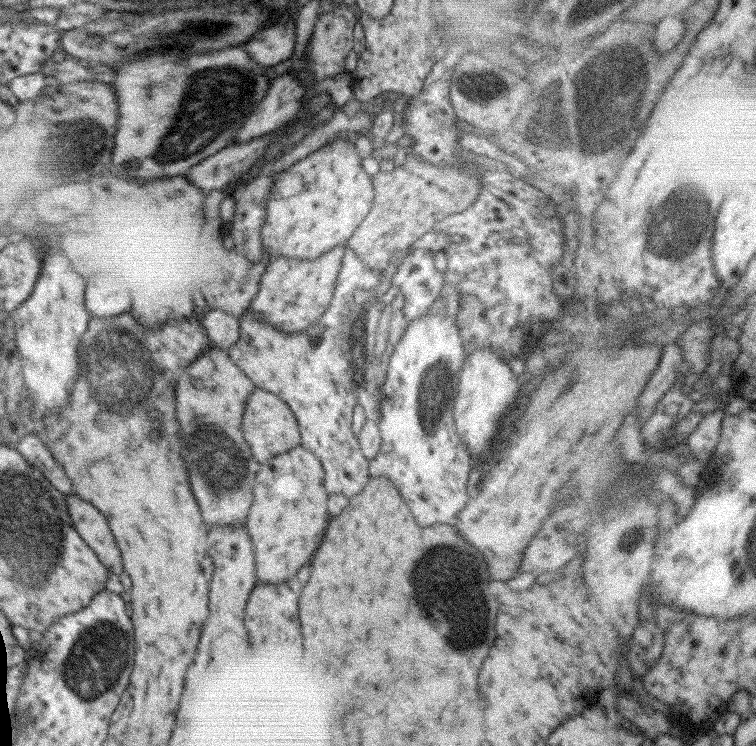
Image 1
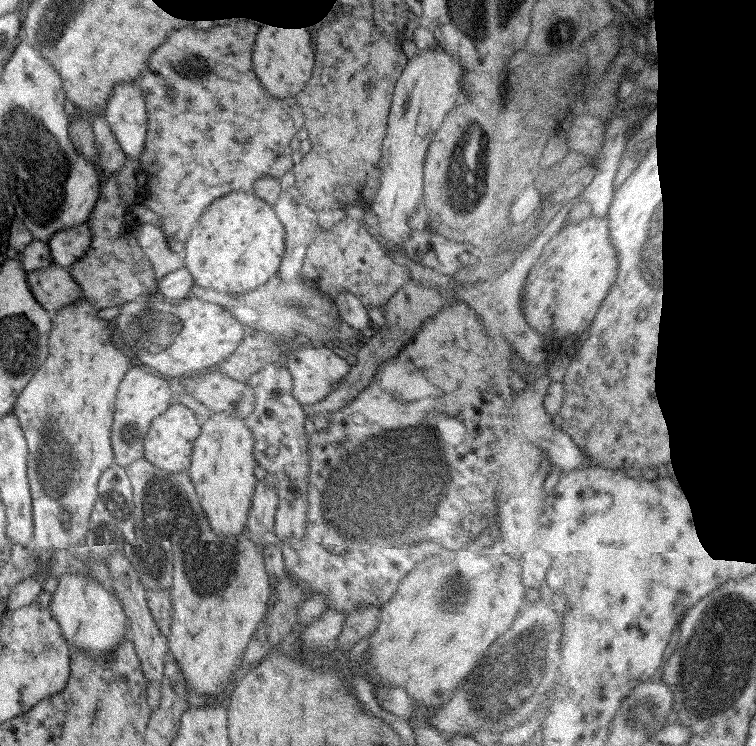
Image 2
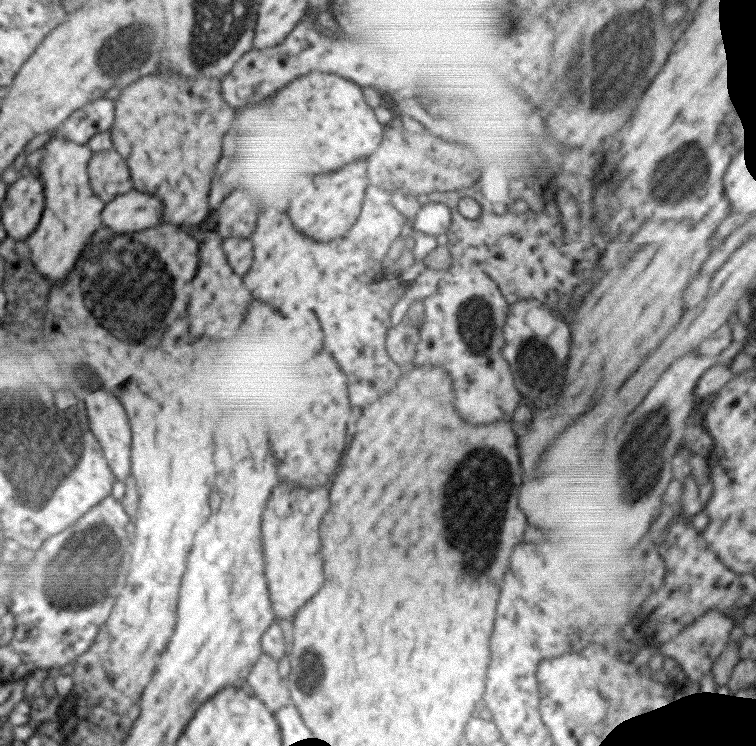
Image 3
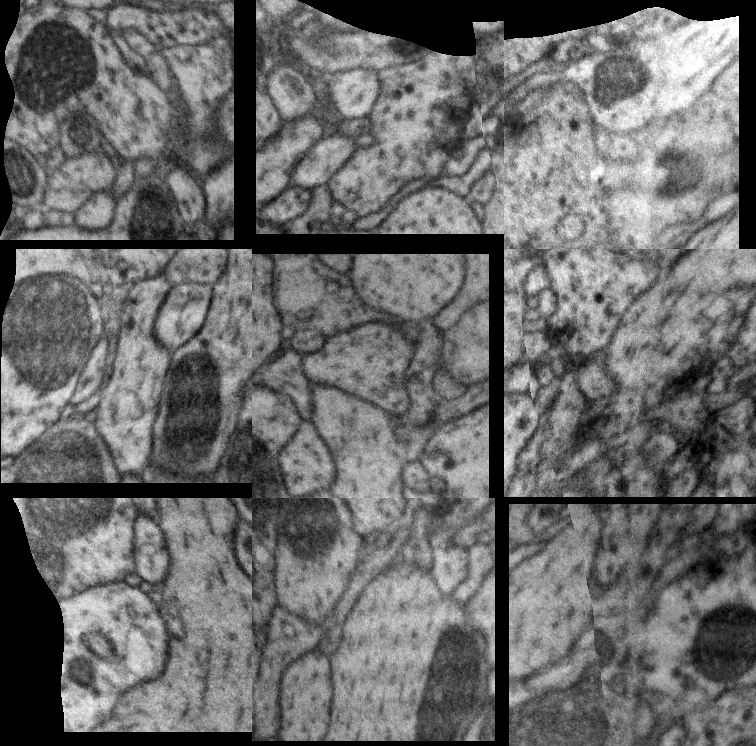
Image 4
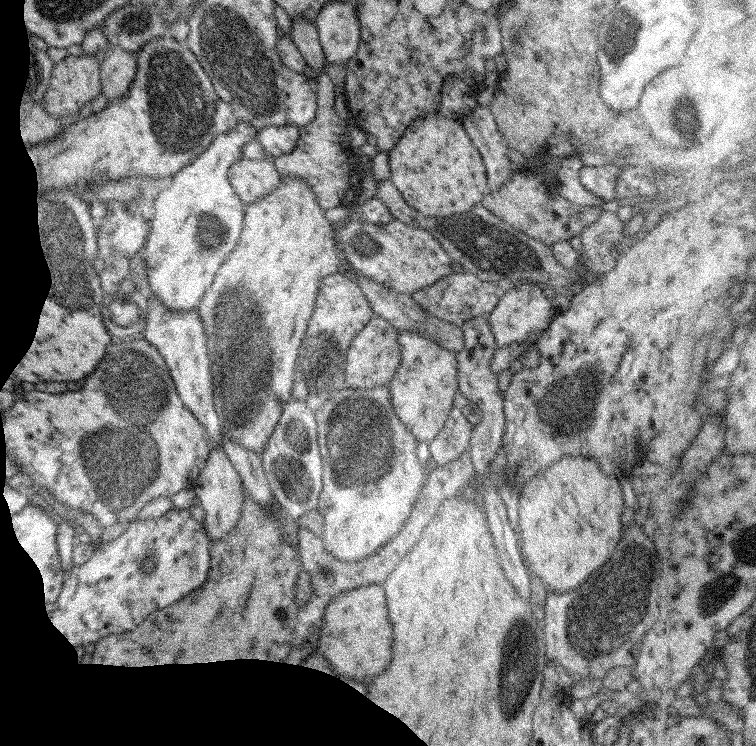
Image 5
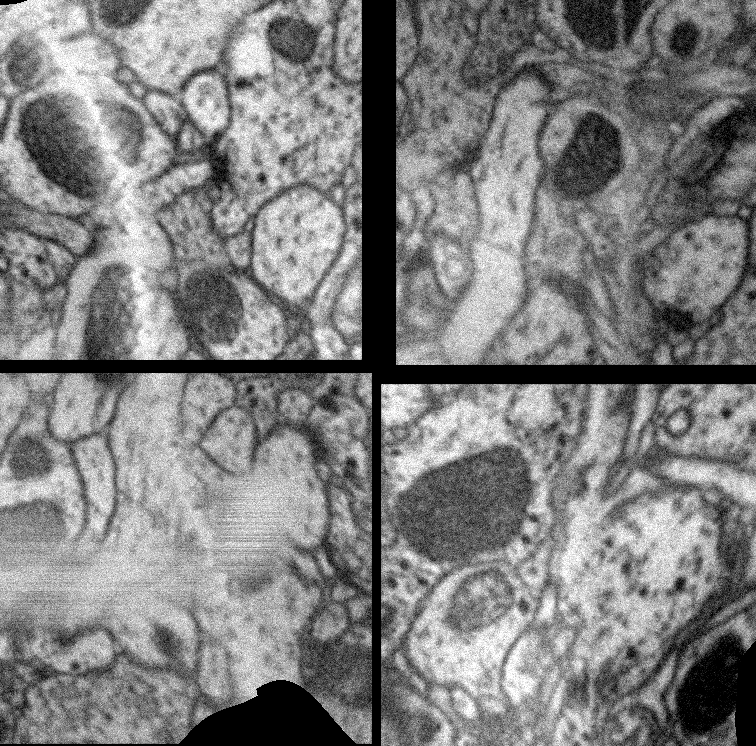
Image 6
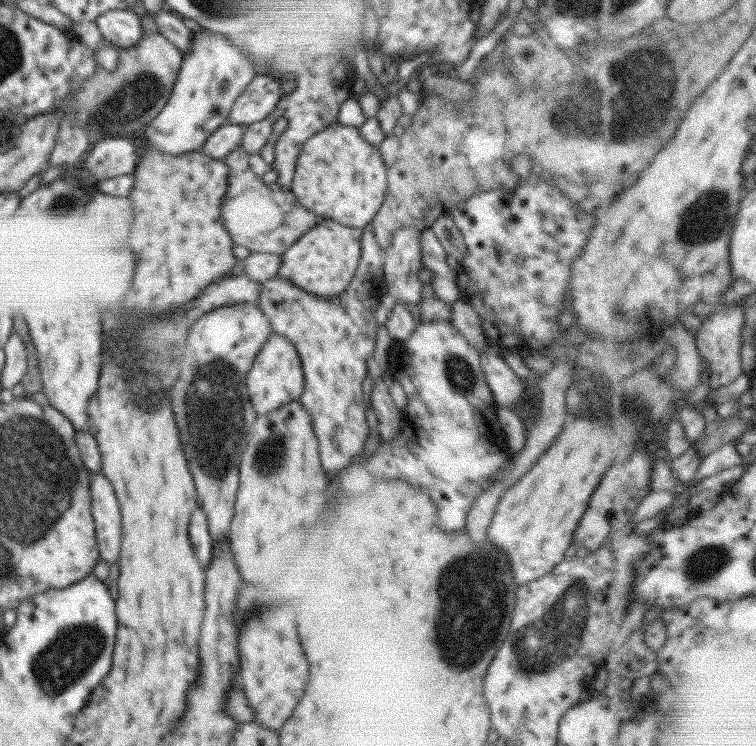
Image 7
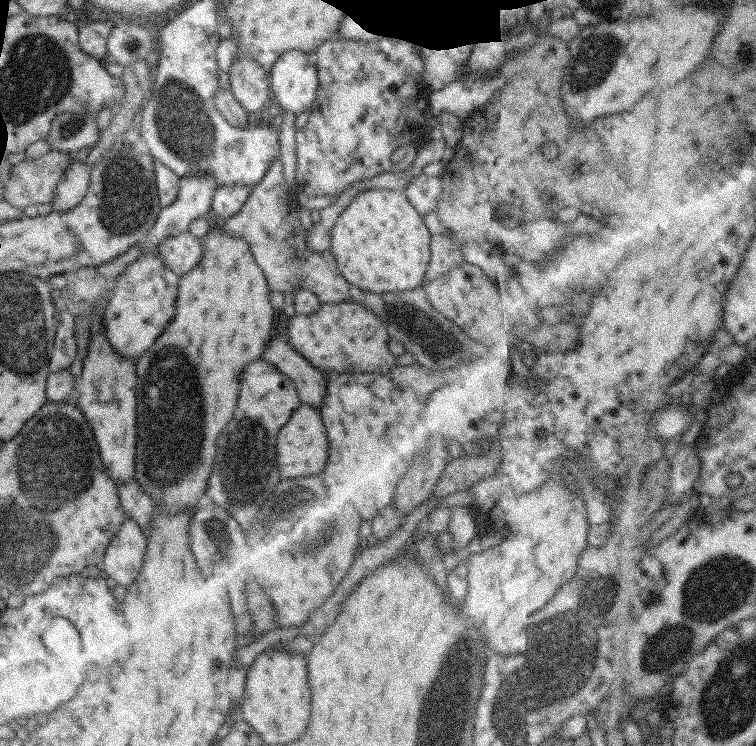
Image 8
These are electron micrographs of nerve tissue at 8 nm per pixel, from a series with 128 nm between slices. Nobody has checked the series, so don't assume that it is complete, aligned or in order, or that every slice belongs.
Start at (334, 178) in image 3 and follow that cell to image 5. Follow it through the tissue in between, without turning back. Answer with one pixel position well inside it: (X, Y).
(401, 258)

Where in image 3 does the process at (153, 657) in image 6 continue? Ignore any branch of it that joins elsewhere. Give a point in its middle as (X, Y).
(109, 422)

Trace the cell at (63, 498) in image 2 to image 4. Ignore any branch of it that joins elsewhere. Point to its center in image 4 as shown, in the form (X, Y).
(251, 315)

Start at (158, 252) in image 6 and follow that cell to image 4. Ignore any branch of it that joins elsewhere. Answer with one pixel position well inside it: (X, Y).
(204, 260)

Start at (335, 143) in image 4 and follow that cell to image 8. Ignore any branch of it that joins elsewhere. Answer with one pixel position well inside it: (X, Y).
(185, 132)

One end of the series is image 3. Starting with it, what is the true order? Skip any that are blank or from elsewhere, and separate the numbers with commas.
3, 1, 7, 4, 8, 5, 2, 6

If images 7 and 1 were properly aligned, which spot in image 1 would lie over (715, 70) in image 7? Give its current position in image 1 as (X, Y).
(687, 63)

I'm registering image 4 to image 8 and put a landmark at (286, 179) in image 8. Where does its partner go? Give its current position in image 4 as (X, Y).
(326, 198)

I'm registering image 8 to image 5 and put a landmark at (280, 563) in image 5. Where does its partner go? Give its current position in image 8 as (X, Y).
(209, 635)

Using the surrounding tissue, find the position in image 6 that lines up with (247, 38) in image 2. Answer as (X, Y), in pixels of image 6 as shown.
(338, 4)

